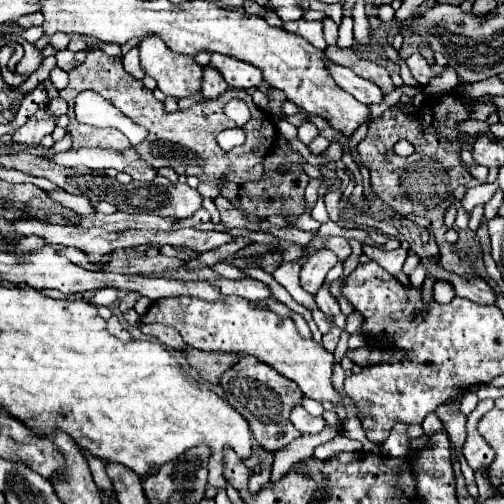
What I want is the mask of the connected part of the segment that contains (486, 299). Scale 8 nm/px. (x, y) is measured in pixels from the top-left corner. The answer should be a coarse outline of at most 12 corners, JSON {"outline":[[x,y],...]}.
{"outline":[[423,259],[427,273],[451,281],[459,297],[495,305],[495,291],[483,279],[471,279],[445,271]]}

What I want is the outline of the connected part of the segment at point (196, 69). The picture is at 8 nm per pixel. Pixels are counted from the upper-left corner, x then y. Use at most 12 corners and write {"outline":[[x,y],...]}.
{"outline":[[157,35],[139,43],[141,65],[175,99],[201,91],[203,69]]}

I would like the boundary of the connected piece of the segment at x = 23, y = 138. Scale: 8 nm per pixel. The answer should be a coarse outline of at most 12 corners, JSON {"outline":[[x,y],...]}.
{"outline":[[37,111],[13,141],[35,145],[55,129],[55,115]]}

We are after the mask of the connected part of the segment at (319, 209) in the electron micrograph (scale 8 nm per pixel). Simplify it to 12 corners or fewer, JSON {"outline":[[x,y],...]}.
{"outline":[[327,185],[318,191],[318,201],[311,211],[311,216],[321,224],[330,221],[324,196]]}

